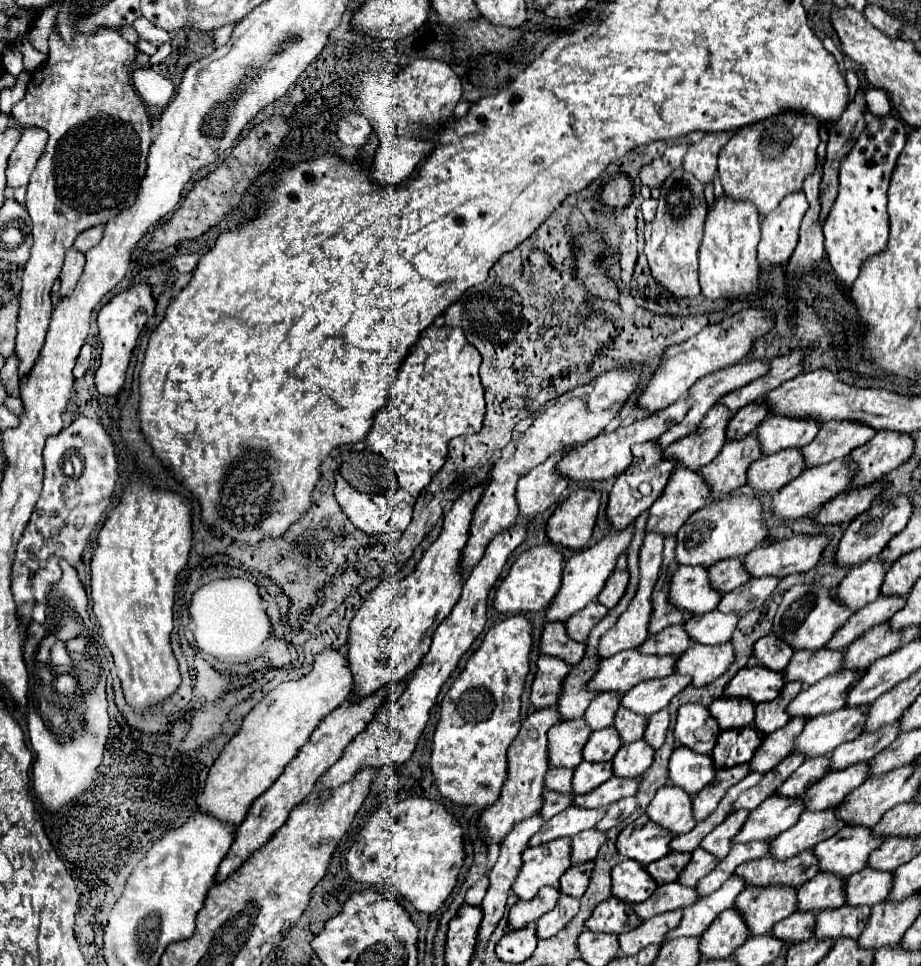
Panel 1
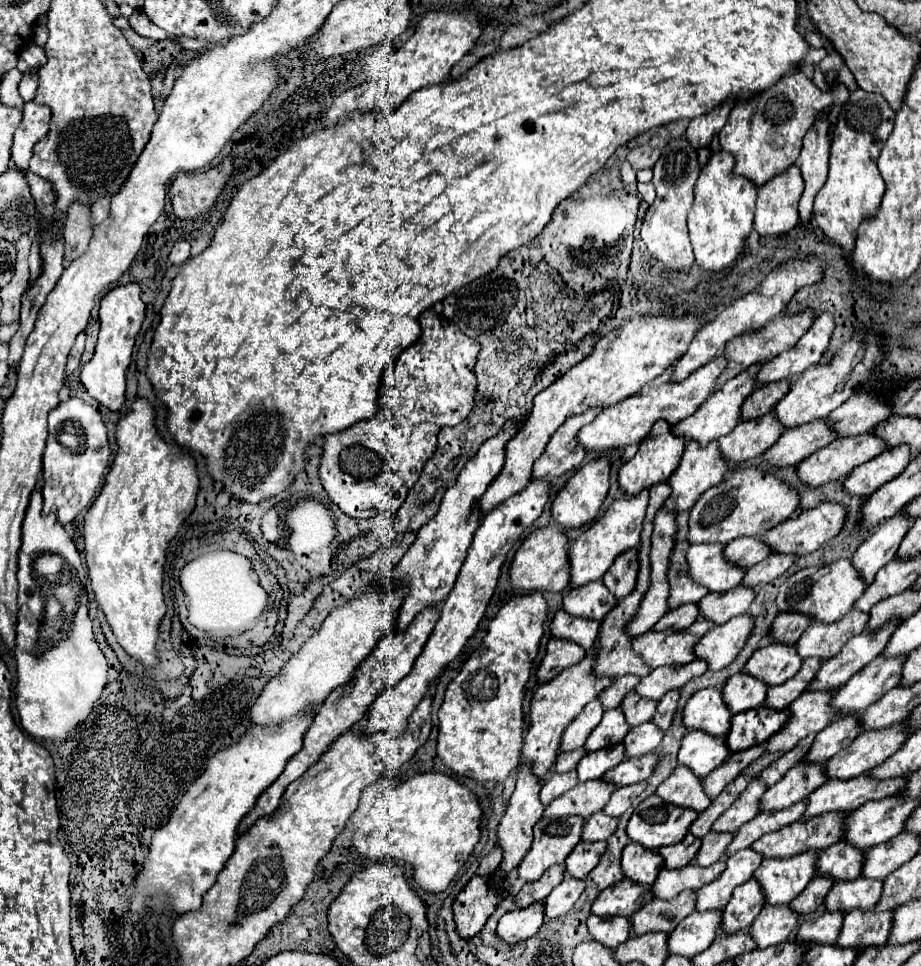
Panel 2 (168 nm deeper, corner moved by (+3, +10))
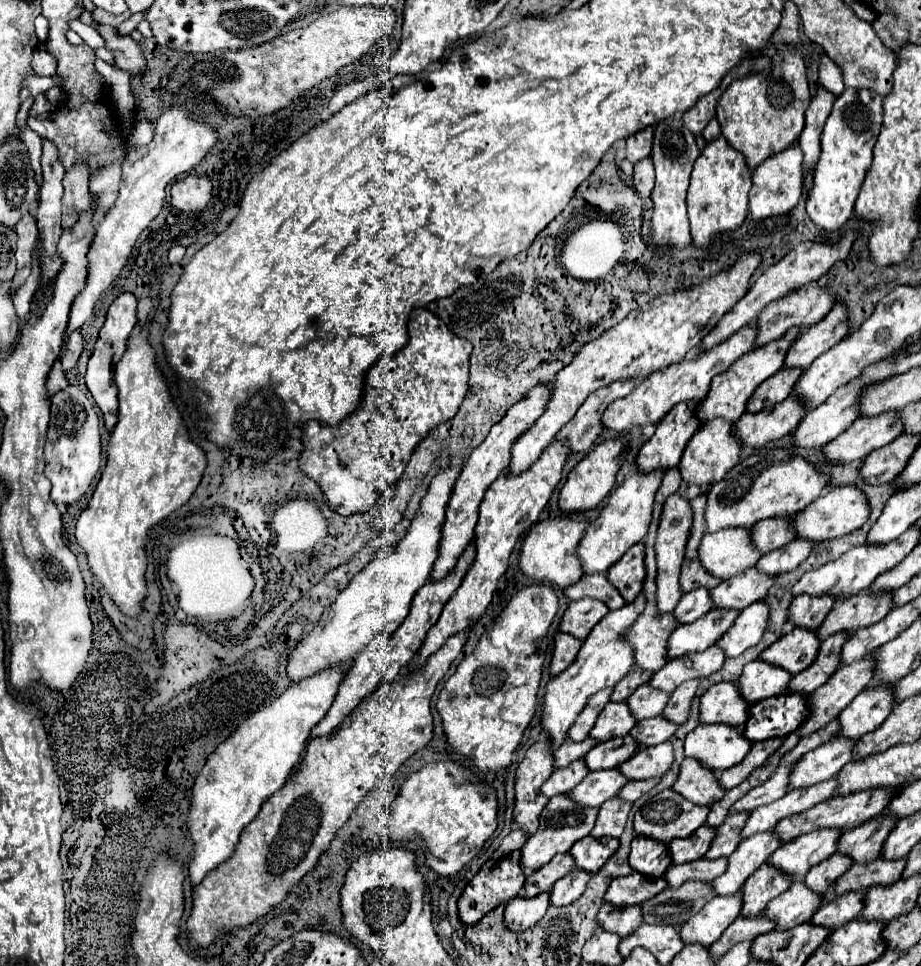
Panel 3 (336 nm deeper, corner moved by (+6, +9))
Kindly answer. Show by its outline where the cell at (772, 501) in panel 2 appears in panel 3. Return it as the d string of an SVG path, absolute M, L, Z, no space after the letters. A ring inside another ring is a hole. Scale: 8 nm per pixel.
M775 449L771 453L755 451L735 465L727 477L711 487L705 507L705 533L733 527L753 527L761 519L795 517L827 487L829 475L815 471L801 455L791 449Z

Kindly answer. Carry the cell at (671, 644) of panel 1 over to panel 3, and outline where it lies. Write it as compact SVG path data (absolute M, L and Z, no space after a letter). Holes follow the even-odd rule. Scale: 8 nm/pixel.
M695 589L693 593L685 593L681 597L673 615L679 623L693 623L699 617L703 617L705 613L709 613L711 607L713 607L713 601L709 597L709 591L707 589Z

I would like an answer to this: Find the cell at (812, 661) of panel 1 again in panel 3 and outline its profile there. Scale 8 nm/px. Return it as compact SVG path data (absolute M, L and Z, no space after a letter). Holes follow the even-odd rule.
M869 593L847 597L845 601L835 603L835 607L829 611L821 627L815 631L815 635L819 637L819 641L825 641L827 637L839 631L853 633L857 629L881 621L889 613L889 609L889 593L883 593L881 597L869 597Z

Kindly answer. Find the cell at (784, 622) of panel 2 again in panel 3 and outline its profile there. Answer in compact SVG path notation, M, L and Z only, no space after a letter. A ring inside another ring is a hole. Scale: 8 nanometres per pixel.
M795 597L789 607L789 621L795 627L813 631L821 625L833 603L835 601L829 601L829 597Z

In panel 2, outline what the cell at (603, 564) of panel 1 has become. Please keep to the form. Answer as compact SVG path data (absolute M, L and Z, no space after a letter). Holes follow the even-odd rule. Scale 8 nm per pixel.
M642 490L636 496L620 496L618 500L614 500L610 504L610 508L606 510L604 516L596 518L588 530L584 530L576 542L570 548L570 572L572 572L572 588L576 586L584 586L586 582L592 580L602 580L602 576L606 574L606 570L614 564L616 556L634 548L640 542L640 532L642 532L642 522L646 516L646 506L648 506L648 490Z

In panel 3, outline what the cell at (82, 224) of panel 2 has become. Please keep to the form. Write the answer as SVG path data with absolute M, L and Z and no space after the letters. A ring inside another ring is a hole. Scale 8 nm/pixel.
M73 165L73 169L65 173L63 179L65 195L63 195L63 215L61 215L63 229L73 227L79 221L81 213L91 209L91 195L87 185L89 185L89 171L85 169L85 165Z

